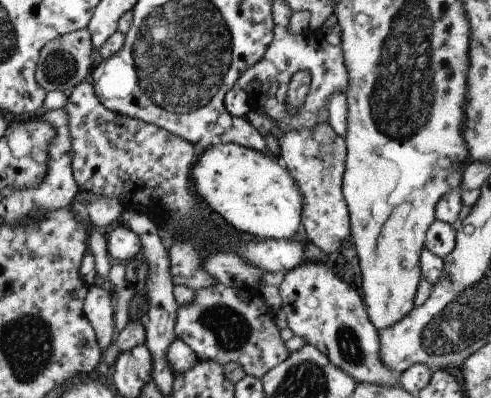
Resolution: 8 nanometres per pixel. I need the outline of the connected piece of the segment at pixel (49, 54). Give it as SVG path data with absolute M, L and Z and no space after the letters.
M79 29L50 40L41 49L35 78L39 86L47 93L56 91L63 94L65 90L71 90L81 82L90 79L91 71L97 67L97 63L98 60L88 29Z

